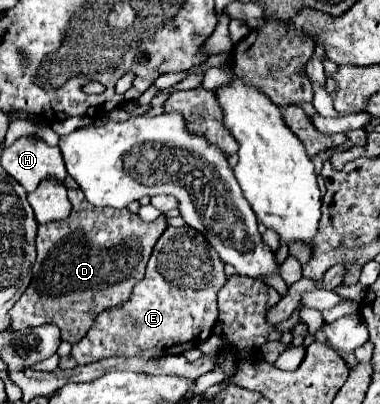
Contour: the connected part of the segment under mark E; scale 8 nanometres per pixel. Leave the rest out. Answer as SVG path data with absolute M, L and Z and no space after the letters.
M167 227L159 237L151 259L147 263L145 277L135 285L131 299L123 307L115 307L111 311L101 313L89 333L73 345L71 357L79 365L89 365L113 355L141 355L143 359L151 359L157 355L181 355L197 345L201 345L217 323L217 293L225 285L227 275L223 273L223 261L217 257L213 247L209 247L207 239L193 231L191 227Z

